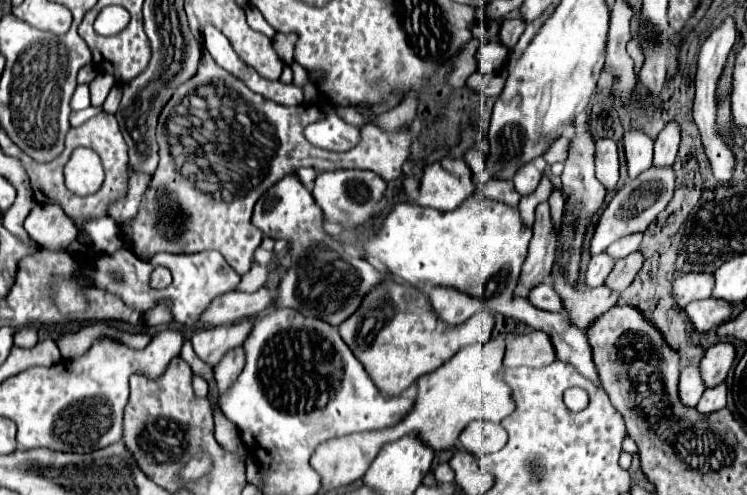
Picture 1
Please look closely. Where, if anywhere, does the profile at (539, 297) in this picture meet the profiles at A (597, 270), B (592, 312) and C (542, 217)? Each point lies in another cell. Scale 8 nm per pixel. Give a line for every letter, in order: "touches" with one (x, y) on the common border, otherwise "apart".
A: apart
B: touches (558, 295)
C: touches (534, 285)

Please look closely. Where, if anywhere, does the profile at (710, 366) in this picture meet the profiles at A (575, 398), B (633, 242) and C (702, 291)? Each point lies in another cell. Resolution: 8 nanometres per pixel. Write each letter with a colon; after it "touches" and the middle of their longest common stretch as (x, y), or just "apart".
A: apart
B: apart
C: apart

